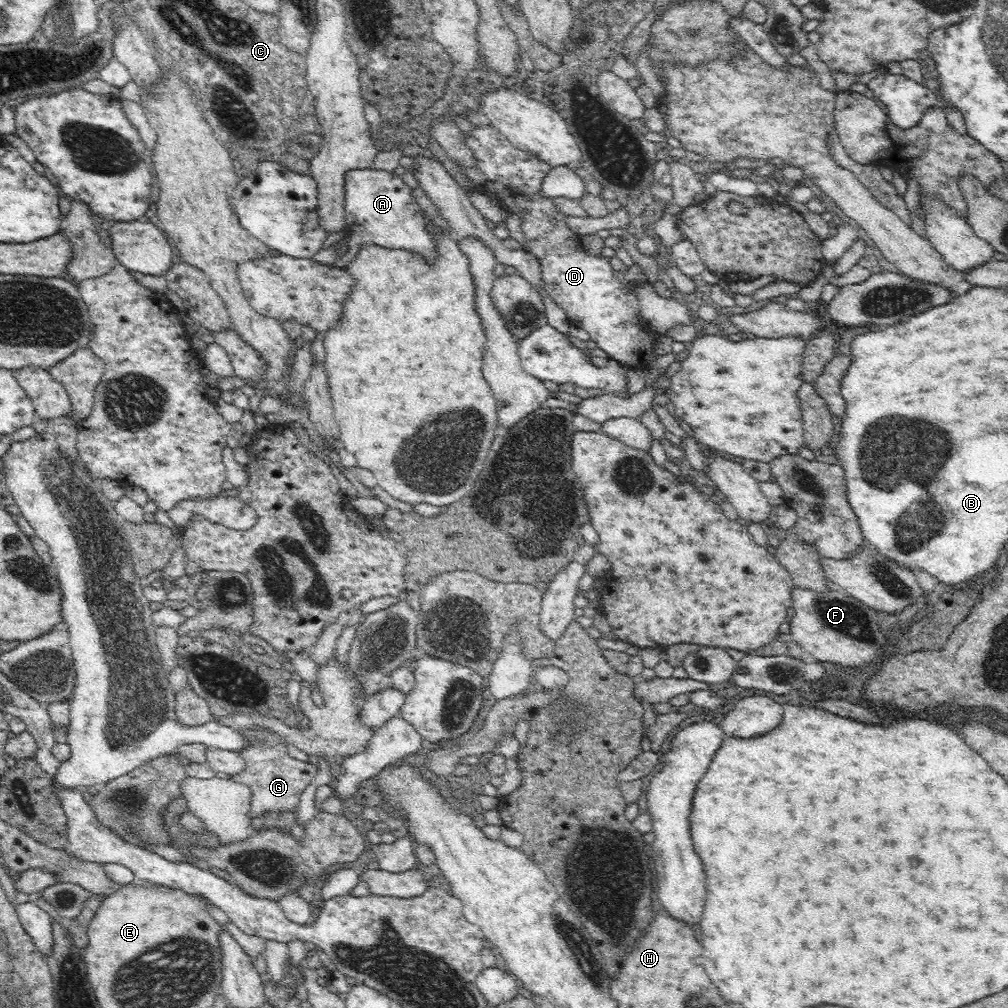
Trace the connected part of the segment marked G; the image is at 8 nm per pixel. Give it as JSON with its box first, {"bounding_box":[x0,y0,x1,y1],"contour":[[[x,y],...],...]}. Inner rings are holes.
{"bounding_box":[228,730,318,820],"contour":[[[263,730],[247,732],[248,746],[238,750],[245,762],[245,767],[235,775],[228,776],[230,779],[242,783],[252,791],[252,804],[249,814],[250,820],[263,817],[268,813],[296,813],[298,811],[300,795],[314,782],[318,768],[310,762],[300,761],[292,757],[286,749],[286,745],[274,746],[270,738],[258,740]]]}

